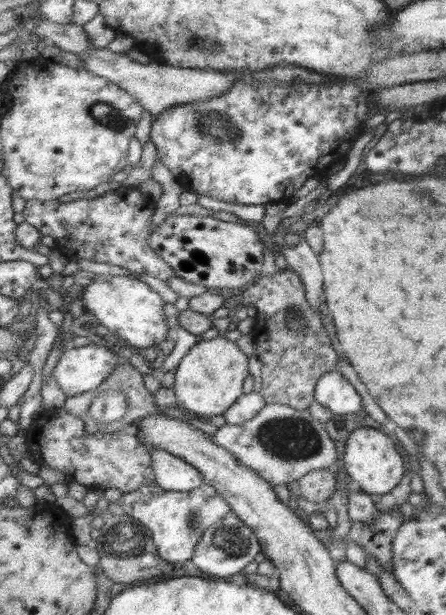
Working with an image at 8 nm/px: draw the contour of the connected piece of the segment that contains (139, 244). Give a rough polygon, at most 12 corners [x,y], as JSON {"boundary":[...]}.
{"boundary":[[136,187],[29,200],[25,221],[85,258],[166,279]]}

